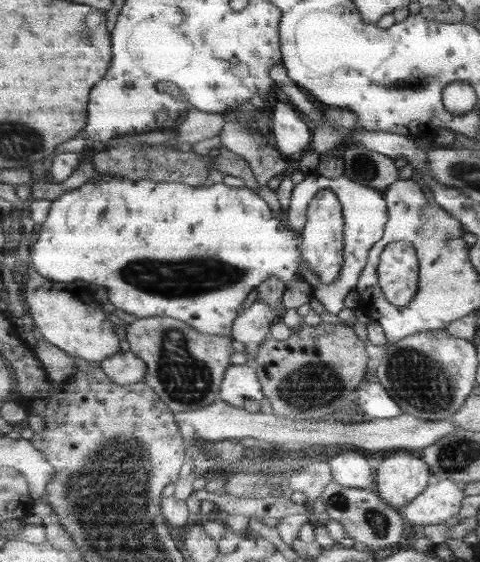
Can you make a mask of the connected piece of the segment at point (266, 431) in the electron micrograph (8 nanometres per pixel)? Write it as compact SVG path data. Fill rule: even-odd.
M216 401L211 407L193 410L191 412L177 412L179 427L191 425L196 431L196 437L213 443L220 441L242 442L255 438L263 438L269 442L281 442L281 444L291 444L291 448L299 448L299 442L303 444L349 444L361 446L365 450L391 450L391 448L427 448L432 446L436 441L457 433L460 428L456 427L451 420L421 420L413 418L410 414L403 413L395 418L373 419L369 422L342 424L339 420L329 418L321 422L309 422L309 420L293 420L277 414L253 413L245 408L236 408L224 401Z

